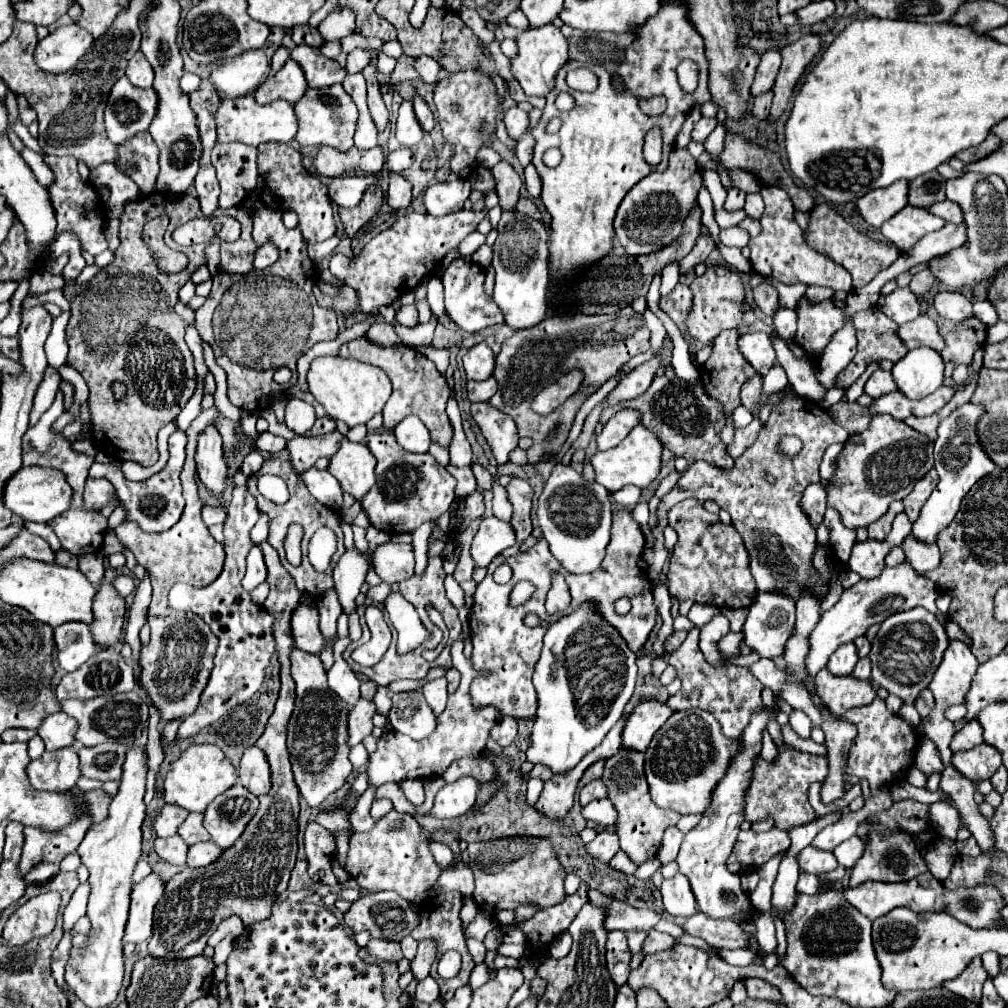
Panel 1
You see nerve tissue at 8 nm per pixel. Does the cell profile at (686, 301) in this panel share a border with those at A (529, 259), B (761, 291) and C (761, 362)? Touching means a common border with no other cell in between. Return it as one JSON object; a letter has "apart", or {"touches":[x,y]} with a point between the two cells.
{"A":"apart","B":"apart","C":"apart"}

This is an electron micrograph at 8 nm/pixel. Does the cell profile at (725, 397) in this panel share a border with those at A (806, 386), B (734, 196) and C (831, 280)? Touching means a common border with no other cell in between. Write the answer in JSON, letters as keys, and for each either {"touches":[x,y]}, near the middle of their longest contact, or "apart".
{"A":"apart","B":"apart","C":"apart"}

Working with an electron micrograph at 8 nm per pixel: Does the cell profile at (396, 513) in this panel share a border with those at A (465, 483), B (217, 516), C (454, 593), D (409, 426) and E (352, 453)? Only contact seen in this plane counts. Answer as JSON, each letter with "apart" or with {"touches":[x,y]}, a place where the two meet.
{"A":{"touches":[454,479]},"B":"apart","C":"apart","D":{"touches":[403,447]},"E":{"touches":[374,468]}}

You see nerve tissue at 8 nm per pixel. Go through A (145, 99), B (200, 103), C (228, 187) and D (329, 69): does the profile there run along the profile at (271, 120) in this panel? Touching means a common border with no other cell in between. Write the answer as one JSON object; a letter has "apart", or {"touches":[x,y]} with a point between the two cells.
{"A":"apart","B":{"touches":[215,120]},"C":{"touches":[236,141]},"D":"apart"}

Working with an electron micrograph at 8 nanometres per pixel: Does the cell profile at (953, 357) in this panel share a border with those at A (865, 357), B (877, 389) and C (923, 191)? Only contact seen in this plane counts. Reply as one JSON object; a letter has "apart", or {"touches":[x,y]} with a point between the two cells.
{"A":"apart","B":"apart","C":"apart"}

